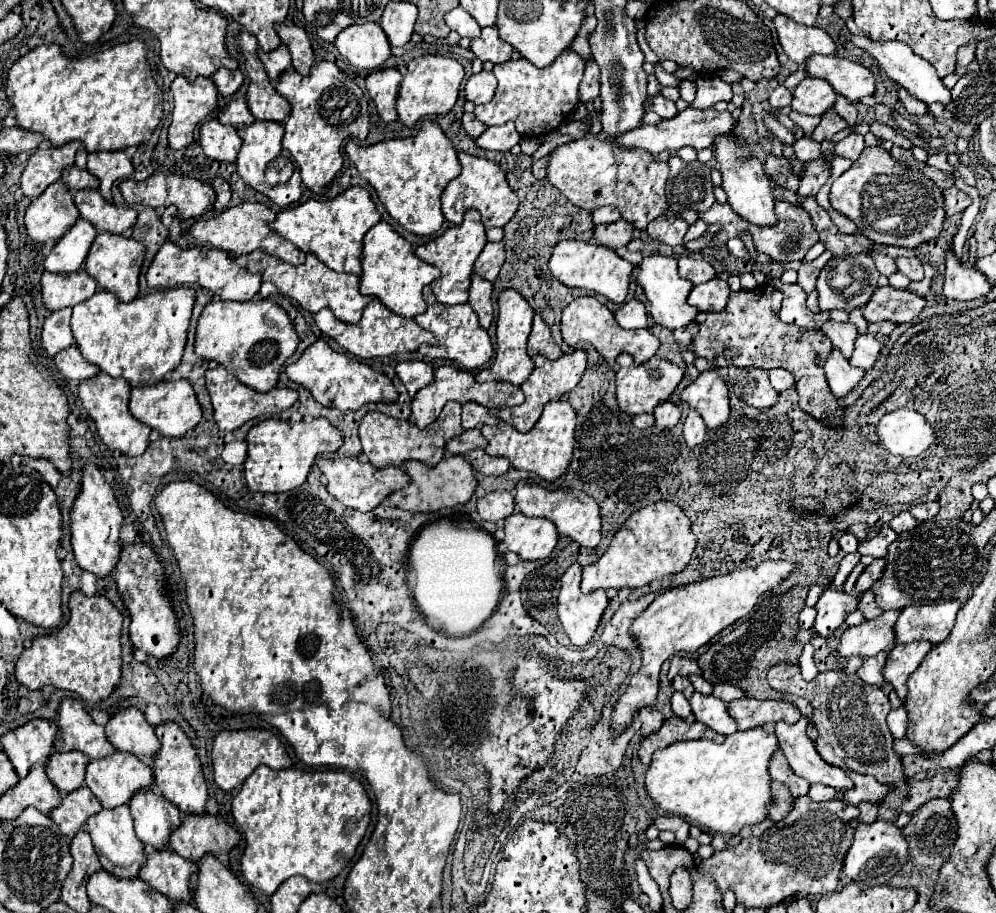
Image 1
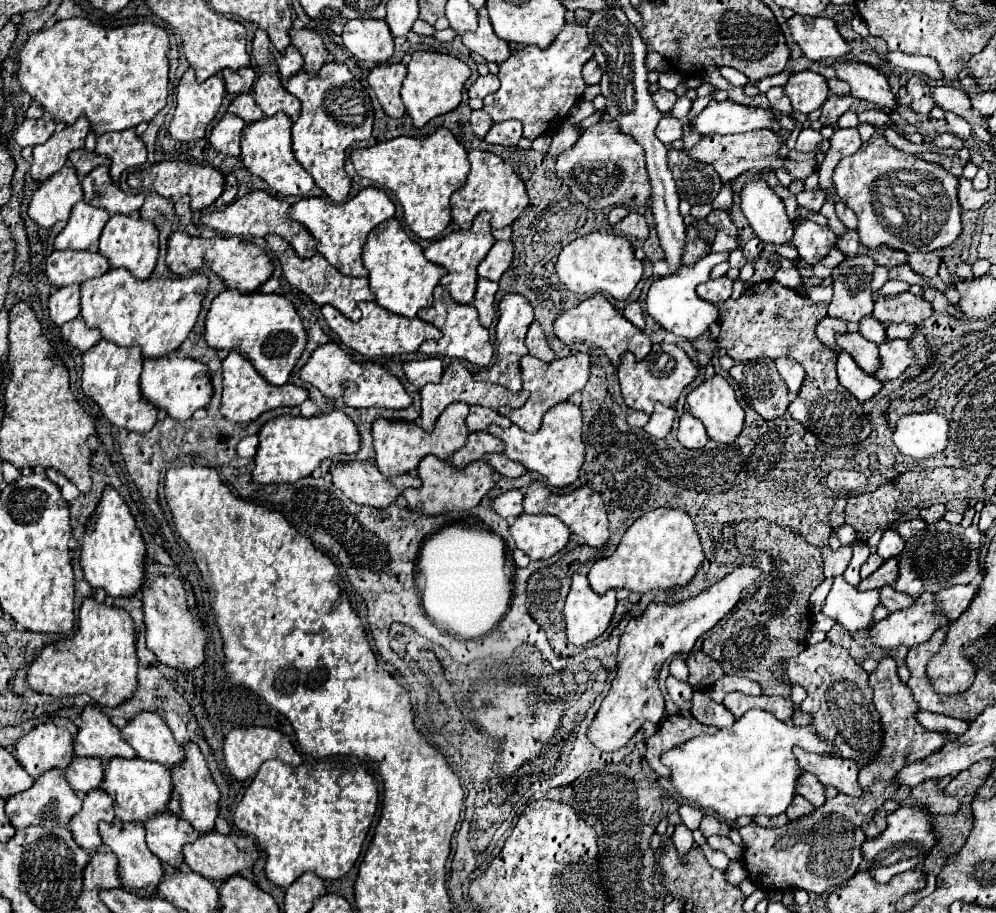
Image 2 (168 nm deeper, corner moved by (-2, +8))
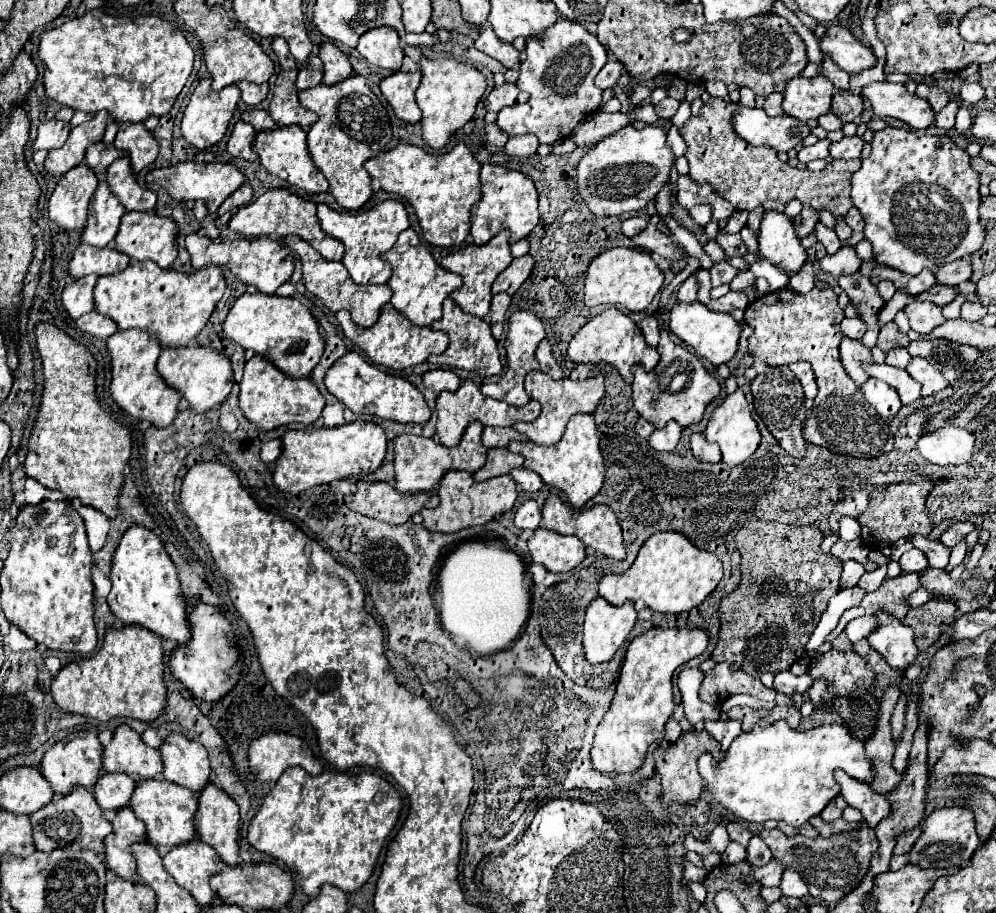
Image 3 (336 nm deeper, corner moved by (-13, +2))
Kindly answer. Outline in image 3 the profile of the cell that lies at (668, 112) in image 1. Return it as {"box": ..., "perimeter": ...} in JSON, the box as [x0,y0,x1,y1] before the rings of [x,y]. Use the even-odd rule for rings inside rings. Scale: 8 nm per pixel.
{"box":[654,98,680,120],"perimeter":[[[664,98],[662,102],[658,102],[658,104],[654,106],[654,110],[656,110],[656,116],[658,116],[658,118],[670,120],[670,118],[676,114],[678,106],[680,106],[680,102],[676,102],[674,98]]]}

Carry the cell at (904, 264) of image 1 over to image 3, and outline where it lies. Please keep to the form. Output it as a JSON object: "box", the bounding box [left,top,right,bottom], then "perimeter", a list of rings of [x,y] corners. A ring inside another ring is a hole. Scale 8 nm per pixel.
{"box":[936,258,972,286],"perimeter":[[[962,258],[962,260],[956,260],[956,262],[936,268],[938,284],[946,284],[946,286],[958,286],[958,284],[970,280],[970,276],[972,276],[970,258]]]}

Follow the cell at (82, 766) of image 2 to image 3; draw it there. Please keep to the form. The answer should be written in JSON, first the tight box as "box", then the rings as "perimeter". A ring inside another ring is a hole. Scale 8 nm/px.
{"box":[94,772,138,812],"perimeter":[[[104,772],[100,776],[100,782],[96,782],[96,786],[94,786],[96,802],[102,806],[102,810],[110,810],[110,812],[122,810],[130,804],[136,784],[138,782],[132,776]]]}

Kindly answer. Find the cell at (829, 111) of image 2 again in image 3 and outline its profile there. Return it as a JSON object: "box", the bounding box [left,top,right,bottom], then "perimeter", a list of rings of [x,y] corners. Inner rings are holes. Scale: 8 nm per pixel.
{"box":[832,90,864,122],"perimeter":[[[840,90],[832,98],[832,112],[842,120],[842,122],[854,122],[864,110],[864,100],[858,94],[852,94],[848,90]]]}

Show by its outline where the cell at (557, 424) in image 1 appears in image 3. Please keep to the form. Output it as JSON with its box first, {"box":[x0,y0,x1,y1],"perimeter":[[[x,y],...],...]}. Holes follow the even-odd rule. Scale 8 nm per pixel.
{"box":[508,414,606,510],"perimeter":[[[576,414],[568,420],[566,432],[560,442],[554,446],[538,446],[534,442],[510,442],[508,444],[510,452],[522,454],[524,456],[524,466],[536,474],[548,484],[558,490],[562,490],[568,496],[568,502],[578,510],[582,508],[590,498],[598,494],[604,482],[606,466],[604,458],[600,452],[600,436],[596,430],[596,422],[590,414]]]}

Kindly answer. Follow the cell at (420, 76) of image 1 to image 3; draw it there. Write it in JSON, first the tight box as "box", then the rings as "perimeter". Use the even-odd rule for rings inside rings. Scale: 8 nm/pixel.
{"box":[416,58,486,148],"perimeter":[[[422,58],[420,72],[422,72],[422,82],[420,82],[420,88],[416,90],[416,102],[422,110],[420,120],[422,137],[432,148],[442,148],[446,146],[448,138],[474,116],[476,106],[486,92],[486,80],[476,68],[456,60]]]}

